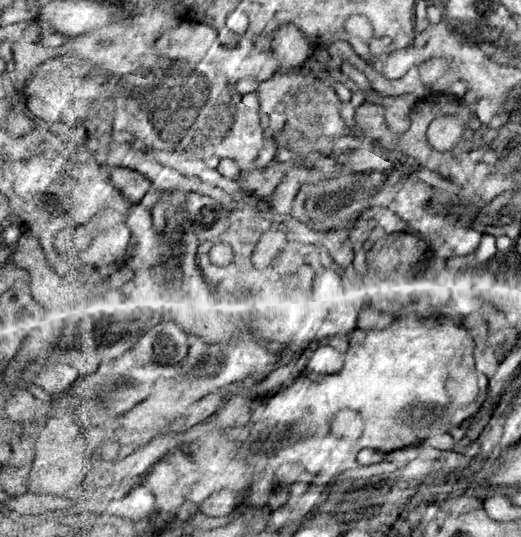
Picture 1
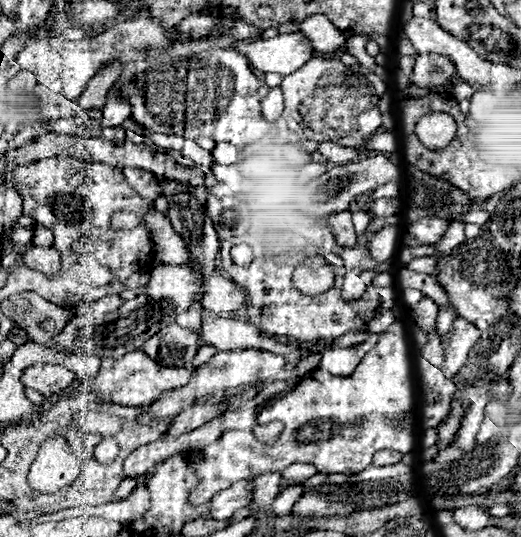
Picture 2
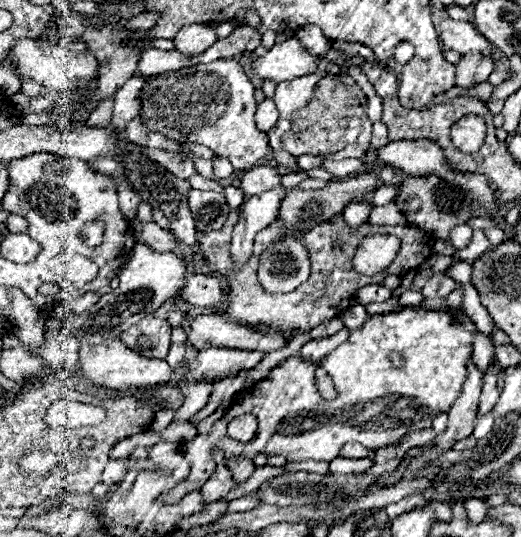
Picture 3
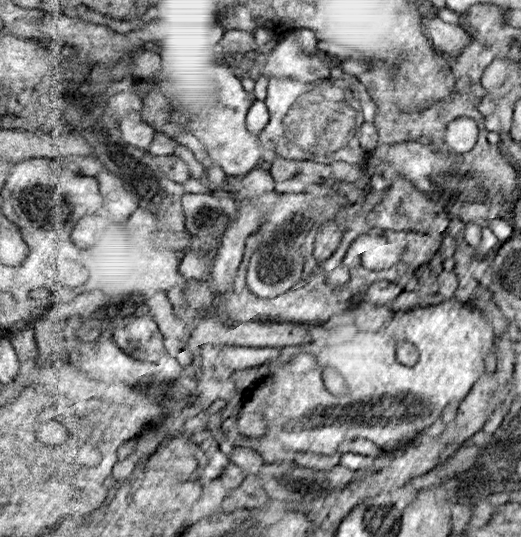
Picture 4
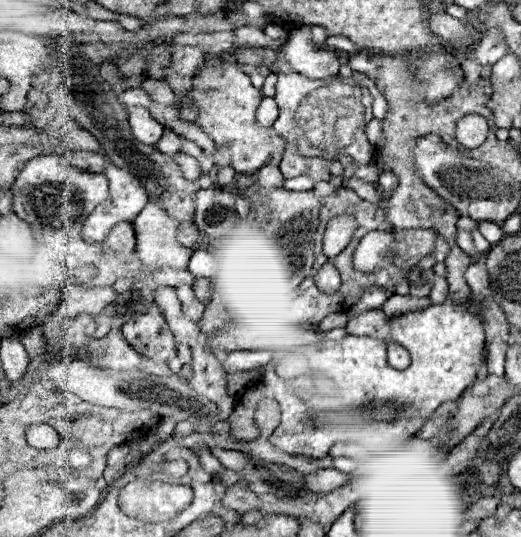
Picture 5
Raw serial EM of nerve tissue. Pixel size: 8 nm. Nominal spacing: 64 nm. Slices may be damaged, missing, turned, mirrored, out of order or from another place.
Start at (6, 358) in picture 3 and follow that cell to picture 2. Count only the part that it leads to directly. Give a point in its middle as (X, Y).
(50, 379)

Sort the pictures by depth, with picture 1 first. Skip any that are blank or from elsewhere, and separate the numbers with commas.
1, 2, 3, 4, 5

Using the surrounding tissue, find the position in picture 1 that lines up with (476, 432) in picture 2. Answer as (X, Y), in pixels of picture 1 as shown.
(505, 425)

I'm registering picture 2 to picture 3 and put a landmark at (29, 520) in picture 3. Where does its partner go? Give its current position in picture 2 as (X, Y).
(46, 528)

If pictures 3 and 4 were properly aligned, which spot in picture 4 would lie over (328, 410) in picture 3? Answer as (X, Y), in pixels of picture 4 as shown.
(337, 406)

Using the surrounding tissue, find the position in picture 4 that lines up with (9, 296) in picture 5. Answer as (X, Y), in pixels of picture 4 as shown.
(0, 300)

